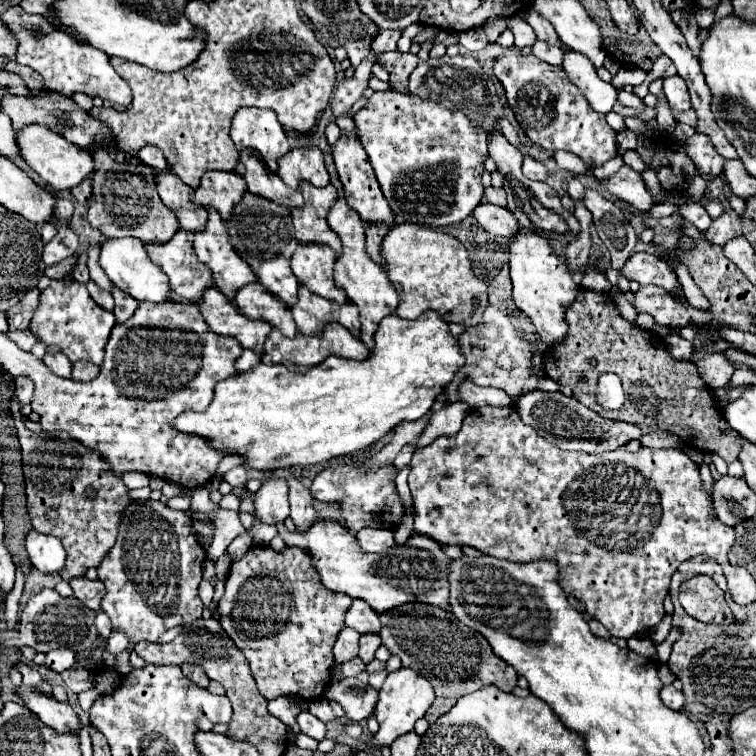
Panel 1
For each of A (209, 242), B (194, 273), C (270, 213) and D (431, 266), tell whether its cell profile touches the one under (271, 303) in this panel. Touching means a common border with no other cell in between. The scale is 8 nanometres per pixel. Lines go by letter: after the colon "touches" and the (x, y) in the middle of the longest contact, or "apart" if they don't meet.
A: touches (243, 287)
B: apart
C: touches (273, 294)
D: apart

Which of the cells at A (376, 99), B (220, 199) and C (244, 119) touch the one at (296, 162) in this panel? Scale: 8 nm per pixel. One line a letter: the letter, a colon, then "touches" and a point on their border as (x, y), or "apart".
A: apart
B: apart
C: touches (280, 158)

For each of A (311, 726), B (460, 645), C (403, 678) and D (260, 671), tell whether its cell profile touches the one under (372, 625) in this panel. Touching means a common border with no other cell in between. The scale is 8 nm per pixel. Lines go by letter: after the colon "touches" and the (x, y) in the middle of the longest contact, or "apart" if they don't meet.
A: apart
B: touches (381, 623)
C: apart
D: touches (347, 611)

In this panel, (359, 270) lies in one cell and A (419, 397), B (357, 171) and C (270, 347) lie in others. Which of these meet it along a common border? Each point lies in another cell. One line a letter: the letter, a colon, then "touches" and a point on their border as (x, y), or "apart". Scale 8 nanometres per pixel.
A: touches (377, 329)
B: touches (354, 210)
C: touches (365, 344)

